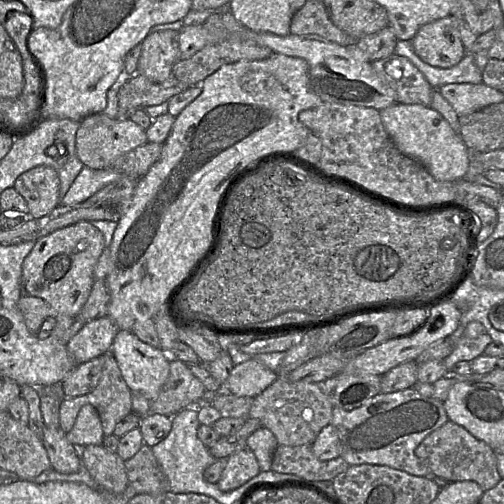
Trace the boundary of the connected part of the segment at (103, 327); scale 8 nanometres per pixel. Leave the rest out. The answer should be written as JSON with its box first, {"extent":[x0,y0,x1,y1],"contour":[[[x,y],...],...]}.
{"extent":[67,315,117,364],"contour":[[[108,315],[86,323],[67,344],[75,364],[83,364],[110,352],[117,331],[117,326]]]}

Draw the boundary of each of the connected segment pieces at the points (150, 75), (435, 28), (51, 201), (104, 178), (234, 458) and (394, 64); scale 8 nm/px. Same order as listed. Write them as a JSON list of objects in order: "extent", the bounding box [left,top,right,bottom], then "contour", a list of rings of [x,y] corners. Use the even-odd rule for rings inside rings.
[{"extent":[137,31,182,83],"contour":[[[151,31],[143,40],[137,73],[154,83],[163,83],[173,76],[173,66],[182,59],[179,31]]]},{"extent":[411,14,467,68],"contour":[[[452,14],[423,25],[411,41],[419,58],[434,67],[451,68],[467,53]]]},{"extent":[14,166,59,218],"contour":[[[37,166],[21,175],[14,188],[28,204],[32,218],[48,215],[59,205],[59,176],[51,167]]]},{"extent":[61,166,123,206],"contour":[[[84,166],[67,194],[61,199],[61,205],[73,206],[87,200],[106,185],[123,177],[117,170],[100,170]]]},{"extent":[217,449,261,492],"contour":[[[245,449],[230,455],[217,483],[223,492],[230,492],[245,484],[261,472],[254,453]]]},{"extent":[372,53,434,106],"contour":[[[394,53],[372,62],[372,68],[393,91],[396,103],[430,106],[434,88],[409,59]]]}]

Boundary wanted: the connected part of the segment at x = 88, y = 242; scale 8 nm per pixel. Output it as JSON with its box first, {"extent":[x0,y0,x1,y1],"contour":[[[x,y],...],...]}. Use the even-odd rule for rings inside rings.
{"extent":[16,221,105,338],"contour":[[[80,221],[60,228],[40,239],[33,246],[29,255],[22,264],[22,277],[20,283],[20,297],[16,303],[22,313],[25,325],[29,332],[39,338],[54,334],[54,317],[62,314],[76,317],[86,304],[94,282],[94,268],[105,248],[102,233],[89,221]],[[47,320],[48,332],[40,334],[40,330]]]}

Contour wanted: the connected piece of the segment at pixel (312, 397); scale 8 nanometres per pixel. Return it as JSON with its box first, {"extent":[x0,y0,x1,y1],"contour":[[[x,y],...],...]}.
{"extent":[248,376,333,446],"contour":[[[286,376],[277,379],[253,398],[248,417],[257,419],[276,437],[278,445],[312,446],[320,431],[331,423],[333,406],[320,384],[292,382]]]}

